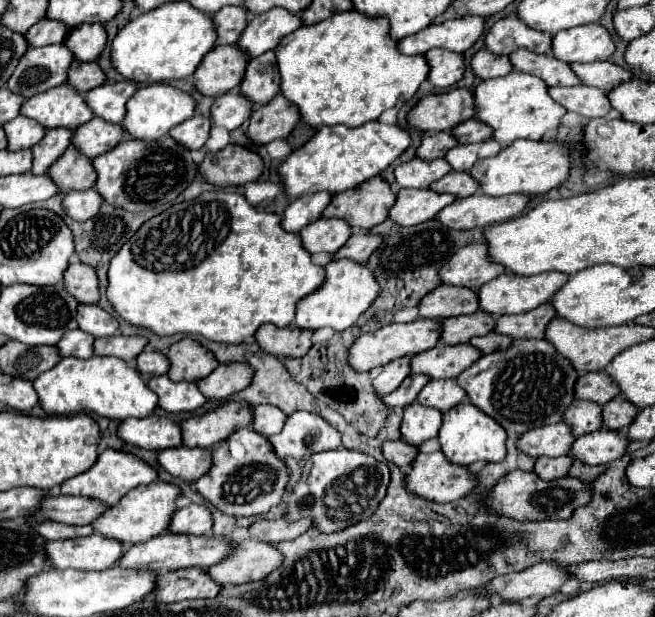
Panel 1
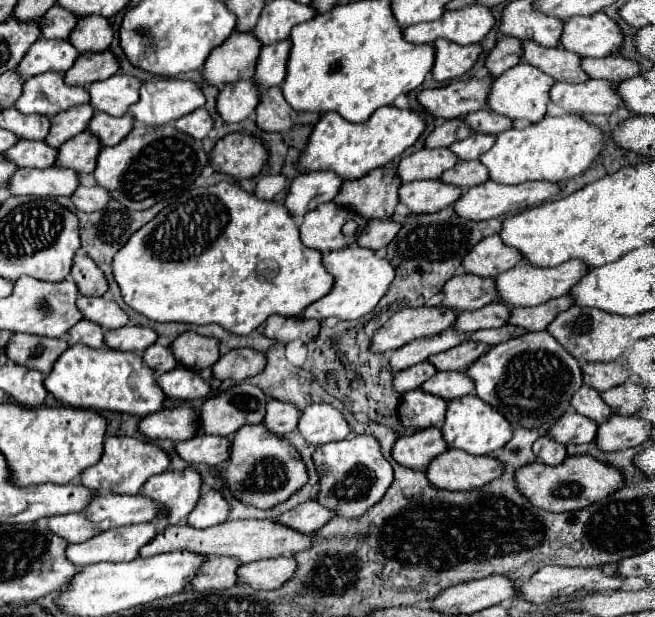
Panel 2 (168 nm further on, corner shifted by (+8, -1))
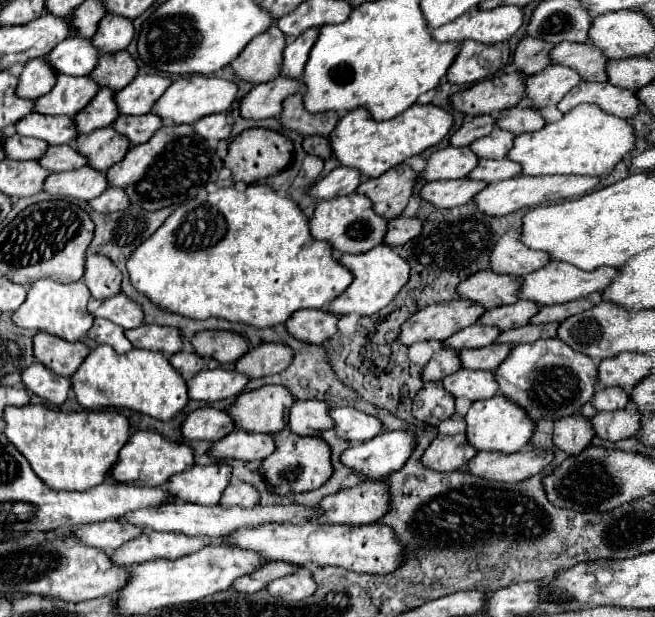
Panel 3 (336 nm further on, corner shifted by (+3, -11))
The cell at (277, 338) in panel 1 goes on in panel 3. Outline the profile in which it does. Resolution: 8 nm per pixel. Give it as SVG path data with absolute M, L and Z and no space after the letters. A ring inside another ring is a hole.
M327 310L323 312L295 312L291 320L287 320L287 330L309 344L323 344L337 332L337 320L341 316L335 316Z

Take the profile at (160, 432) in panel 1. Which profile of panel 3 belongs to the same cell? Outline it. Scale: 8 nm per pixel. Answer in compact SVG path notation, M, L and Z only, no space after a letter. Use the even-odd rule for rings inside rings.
M209 406L189 412L181 426L181 434L185 436L185 440L209 440L209 442L217 442L223 436L231 434L233 430L235 424L231 420L231 414Z

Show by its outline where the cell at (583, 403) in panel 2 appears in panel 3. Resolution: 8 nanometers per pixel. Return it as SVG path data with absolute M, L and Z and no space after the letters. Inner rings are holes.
M603 386L603 388L599 388L599 390L595 392L595 396L593 396L591 402L593 402L593 406L595 406L599 412L603 412L603 410L611 412L611 410L627 408L629 402L631 402L631 398L629 398L629 394L627 394L623 388L619 388L619 386L615 386L615 388Z

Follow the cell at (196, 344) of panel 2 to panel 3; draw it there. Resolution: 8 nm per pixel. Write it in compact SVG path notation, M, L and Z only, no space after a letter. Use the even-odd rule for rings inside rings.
M203 330L197 332L195 338L191 340L195 346L195 352L205 358L215 358L221 364L233 364L237 362L243 354L249 352L249 344L245 336L237 332L227 332L227 330Z

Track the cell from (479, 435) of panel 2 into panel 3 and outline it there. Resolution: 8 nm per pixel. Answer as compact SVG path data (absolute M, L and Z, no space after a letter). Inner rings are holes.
M503 394L473 402L465 420L467 420L467 440L477 450L519 452L531 444L531 436L535 432L535 422L527 416L527 412L523 412L519 404L507 400Z

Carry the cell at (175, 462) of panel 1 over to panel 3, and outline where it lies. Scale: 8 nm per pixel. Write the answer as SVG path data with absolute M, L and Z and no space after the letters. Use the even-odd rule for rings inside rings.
M235 430L223 440L215 442L211 448L211 456L217 462L229 460L229 458L239 458L239 460L255 460L263 462L271 452L275 450L275 440L273 434L257 434L257 432L243 432Z

